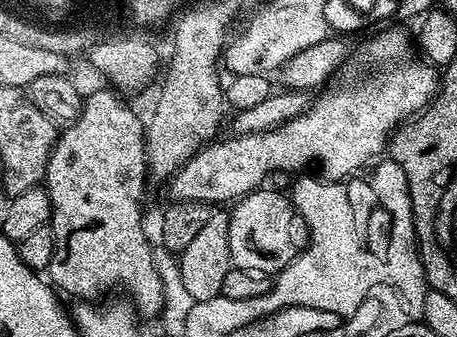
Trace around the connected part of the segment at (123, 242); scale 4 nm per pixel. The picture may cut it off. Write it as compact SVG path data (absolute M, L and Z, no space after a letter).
M98 88L83 99L81 114L59 135L46 167L44 187L50 196L48 227L54 233L48 280L59 293L78 296L74 298L82 302L97 301L113 293L110 292L113 288L123 288L139 317L158 318L164 306L164 282L156 274L154 248L142 229L142 191L148 181L144 120L118 97L121 95L117 91L106 88Z

